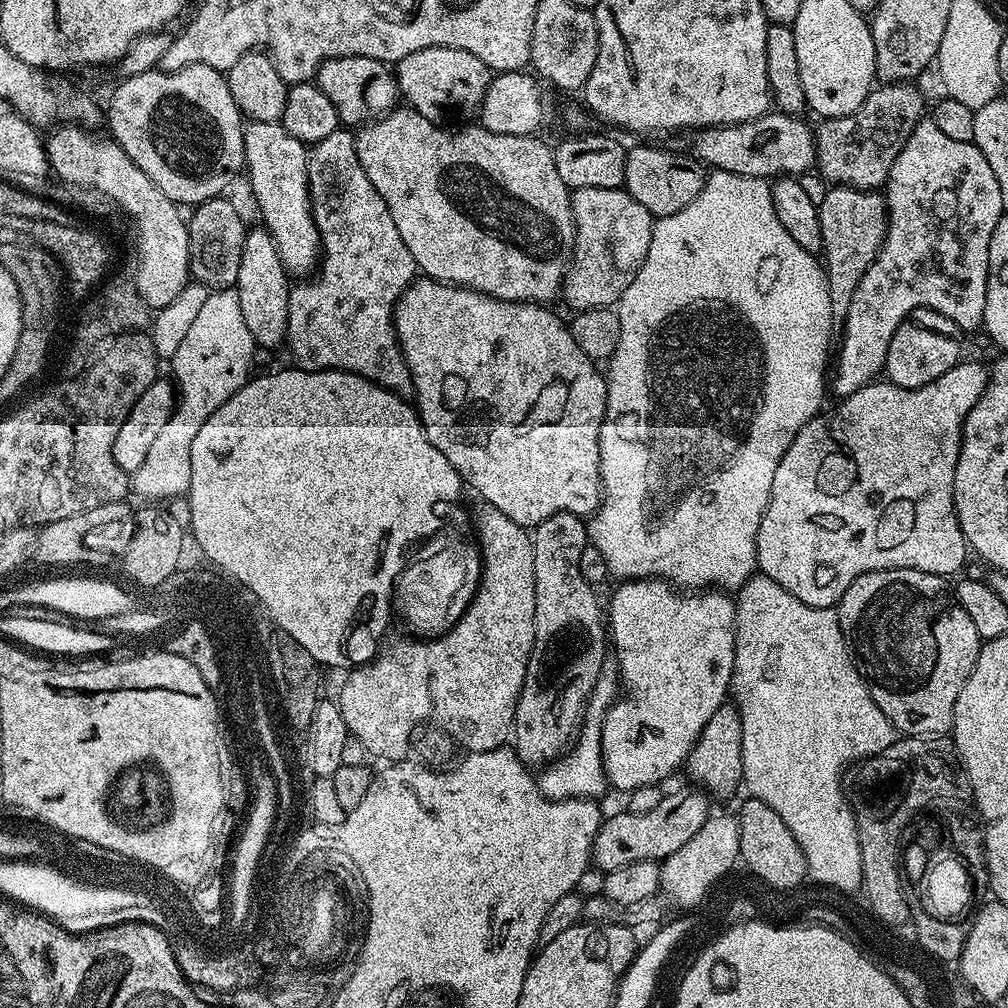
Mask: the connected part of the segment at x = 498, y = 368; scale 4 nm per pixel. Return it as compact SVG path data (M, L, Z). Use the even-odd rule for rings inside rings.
M417 278L405 290L396 304L396 339L404 351L404 360L410 366L414 378L414 407L420 414L420 424L426 430L426 438L438 450L442 450L446 462L454 466L461 481L468 484L485 504L492 504L506 518L518 522L526 530L535 529L550 514L569 512L581 518L591 517L600 506L602 489L600 486L600 431L604 425L604 415L608 405L608 381L605 373L574 342L571 327L564 324L551 312L551 307L525 304L523 300L499 300L472 288L462 288L459 284L443 284L441 280Z

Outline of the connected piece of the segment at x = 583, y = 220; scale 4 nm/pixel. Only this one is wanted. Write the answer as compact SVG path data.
M577 188L572 192L576 249L564 275L562 300L572 310L612 308L638 274L650 250L654 217L624 188Z

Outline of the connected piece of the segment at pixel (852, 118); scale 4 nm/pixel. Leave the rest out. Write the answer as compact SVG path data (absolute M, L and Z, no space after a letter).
M884 82L879 86L873 87L869 92L868 97L862 102L862 106L858 106L858 110L849 116L833 116L831 118L824 118L819 121L818 127L815 129L814 135L816 137L816 163L814 165L815 171L820 171L826 179L828 184L842 187L857 188L859 191L871 192L873 190L883 189L884 185L888 183L888 175L890 174L890 166L894 166L894 158L898 158L898 154L902 150L902 146L910 138L910 134L914 130L914 126L922 119L926 112L926 104L924 108L924 100L920 97L920 92L916 89L917 85L912 82Z

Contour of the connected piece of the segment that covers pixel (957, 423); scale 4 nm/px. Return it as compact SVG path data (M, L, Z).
M961 359L942 378L934 378L921 388L903 388L891 382L873 382L867 384L862 390L843 397L840 405L824 417L818 414L790 442L786 454L782 454L782 462L778 462L778 470L774 470L774 486L770 486L770 502L762 514L762 522L758 526L756 539L756 563L763 575L769 576L782 590L799 596L806 606L815 608L836 608L840 603L842 594L850 590L850 582L867 572L877 572L887 568L909 568L922 570L935 576L951 578L959 568L964 568L966 561L960 557L960 548L964 543L964 535L956 517L956 503L954 502L954 470L960 453L960 439L964 437L964 423L974 410L978 398L988 389L990 372L976 360Z

